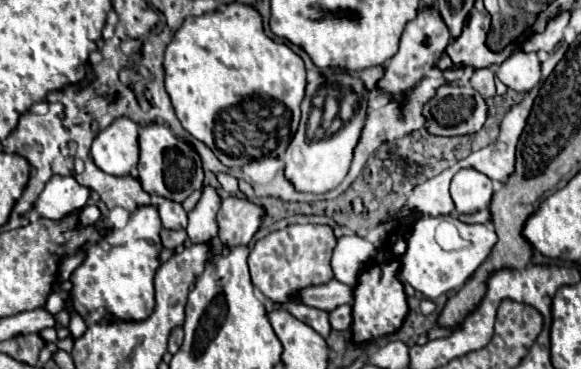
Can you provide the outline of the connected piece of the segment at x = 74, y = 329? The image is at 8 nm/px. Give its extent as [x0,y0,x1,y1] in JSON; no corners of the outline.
[65,295,87,339]

